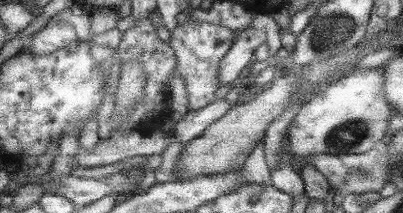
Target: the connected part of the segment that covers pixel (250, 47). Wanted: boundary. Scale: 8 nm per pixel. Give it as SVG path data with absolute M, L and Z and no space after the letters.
M257 28L238 32L230 52L222 59L219 68L219 88L225 84L236 82L246 66L256 60L259 47L265 48L267 33Z

